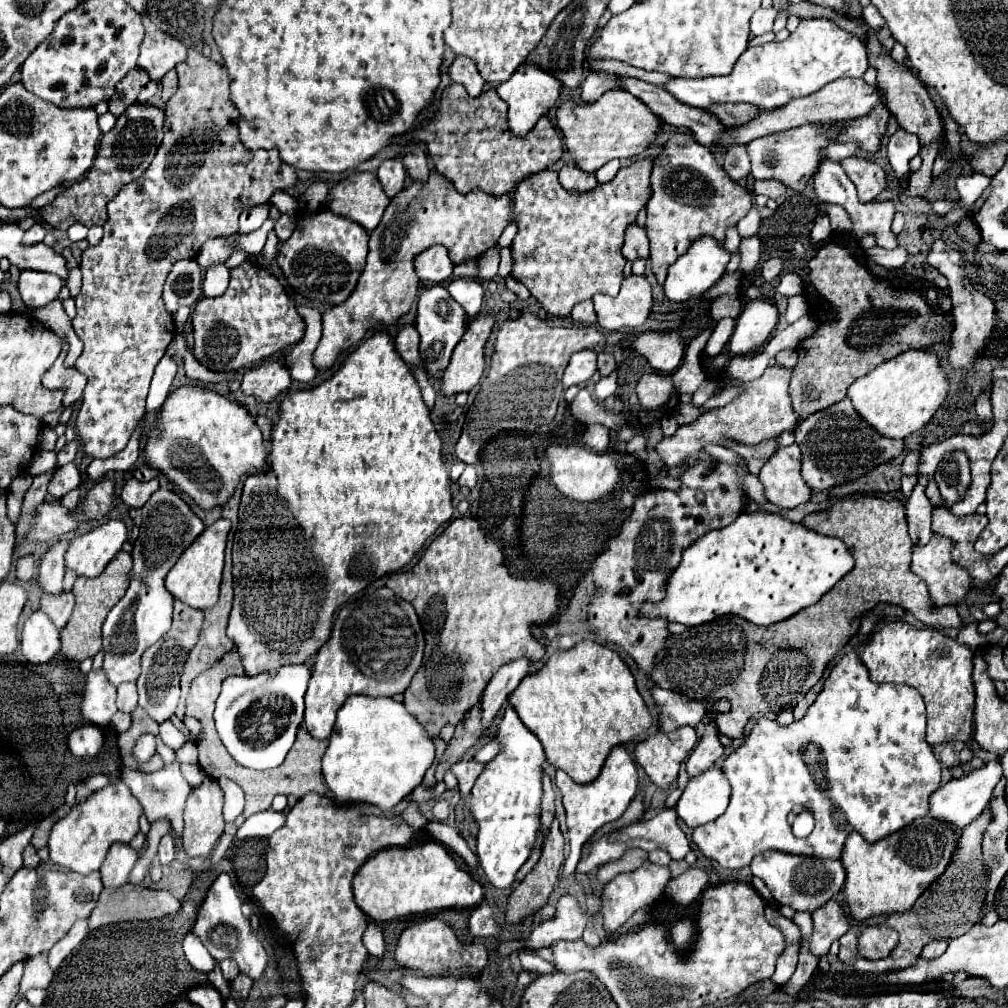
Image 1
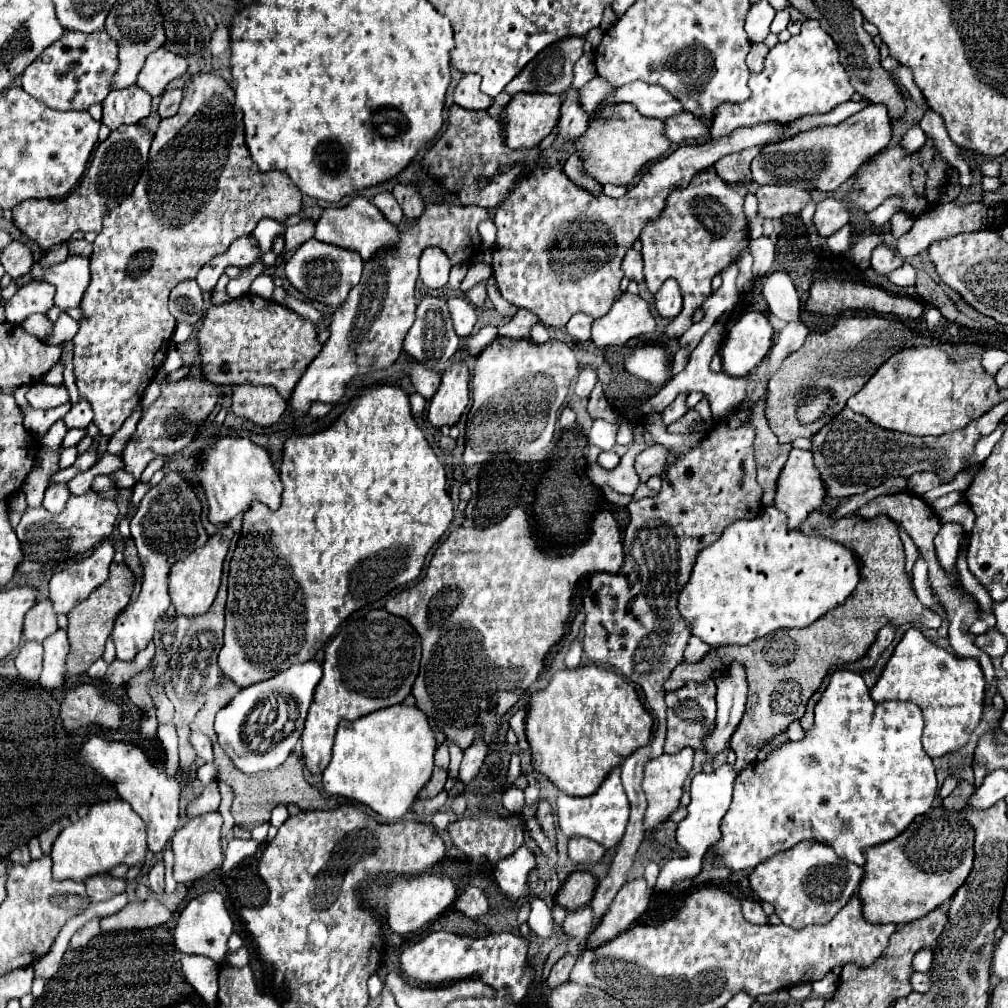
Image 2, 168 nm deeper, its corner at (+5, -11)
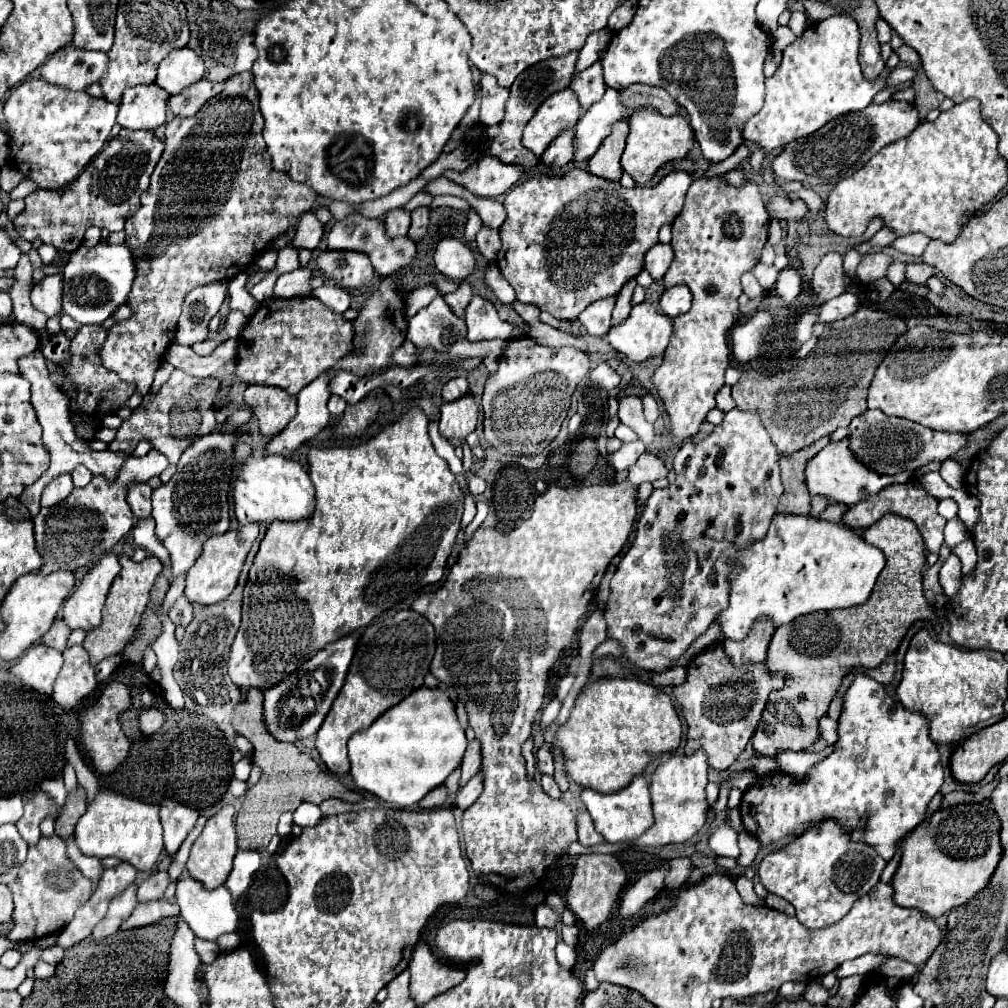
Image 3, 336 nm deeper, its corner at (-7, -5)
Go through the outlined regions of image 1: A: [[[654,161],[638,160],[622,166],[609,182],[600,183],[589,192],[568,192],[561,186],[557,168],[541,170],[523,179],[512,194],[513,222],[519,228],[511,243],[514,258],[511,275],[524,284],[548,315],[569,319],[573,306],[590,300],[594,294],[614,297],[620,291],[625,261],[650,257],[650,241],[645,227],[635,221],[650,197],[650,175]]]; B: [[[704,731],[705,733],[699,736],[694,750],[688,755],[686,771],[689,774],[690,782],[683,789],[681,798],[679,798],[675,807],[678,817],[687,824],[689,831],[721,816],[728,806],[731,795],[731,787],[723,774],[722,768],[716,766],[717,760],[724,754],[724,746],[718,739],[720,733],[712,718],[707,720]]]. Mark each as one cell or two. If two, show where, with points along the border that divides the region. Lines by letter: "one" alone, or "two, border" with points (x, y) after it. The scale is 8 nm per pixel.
A: two, border (634, 221), (623, 232), (621, 253), (626, 259)
B: two, border (715, 765), (710, 766), (690, 779)

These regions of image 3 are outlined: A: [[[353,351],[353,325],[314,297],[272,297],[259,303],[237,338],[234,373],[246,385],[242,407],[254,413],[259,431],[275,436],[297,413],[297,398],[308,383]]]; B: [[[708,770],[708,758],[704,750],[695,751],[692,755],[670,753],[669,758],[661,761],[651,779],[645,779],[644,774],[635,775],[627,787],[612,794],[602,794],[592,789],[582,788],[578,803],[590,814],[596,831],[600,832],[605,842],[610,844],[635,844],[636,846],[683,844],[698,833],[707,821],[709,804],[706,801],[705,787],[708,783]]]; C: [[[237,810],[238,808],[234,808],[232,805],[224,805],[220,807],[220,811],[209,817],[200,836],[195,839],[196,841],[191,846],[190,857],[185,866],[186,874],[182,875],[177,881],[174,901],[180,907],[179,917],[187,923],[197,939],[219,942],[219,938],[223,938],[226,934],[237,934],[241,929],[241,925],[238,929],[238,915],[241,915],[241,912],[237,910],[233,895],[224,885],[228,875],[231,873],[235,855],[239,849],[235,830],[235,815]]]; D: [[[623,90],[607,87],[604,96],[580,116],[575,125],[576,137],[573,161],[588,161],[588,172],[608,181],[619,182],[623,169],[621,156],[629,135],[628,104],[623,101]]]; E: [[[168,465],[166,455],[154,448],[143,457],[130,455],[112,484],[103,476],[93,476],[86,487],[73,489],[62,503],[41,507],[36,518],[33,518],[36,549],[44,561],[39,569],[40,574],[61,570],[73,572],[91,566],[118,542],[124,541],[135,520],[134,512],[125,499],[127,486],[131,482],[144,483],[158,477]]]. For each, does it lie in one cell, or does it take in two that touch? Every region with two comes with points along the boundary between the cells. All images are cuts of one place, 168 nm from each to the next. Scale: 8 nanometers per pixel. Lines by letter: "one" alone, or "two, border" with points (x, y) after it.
A: two, border (247, 386), (249, 384), (273, 385), (287, 390), (294, 396)
B: two, border (648, 780), (652, 824), (631, 843)
C: two, border (185, 874), (201, 882), (206, 887), (223, 885)
D: two, border (626, 120), (618, 121), (611, 128), (609, 135), (587, 160)
E: one

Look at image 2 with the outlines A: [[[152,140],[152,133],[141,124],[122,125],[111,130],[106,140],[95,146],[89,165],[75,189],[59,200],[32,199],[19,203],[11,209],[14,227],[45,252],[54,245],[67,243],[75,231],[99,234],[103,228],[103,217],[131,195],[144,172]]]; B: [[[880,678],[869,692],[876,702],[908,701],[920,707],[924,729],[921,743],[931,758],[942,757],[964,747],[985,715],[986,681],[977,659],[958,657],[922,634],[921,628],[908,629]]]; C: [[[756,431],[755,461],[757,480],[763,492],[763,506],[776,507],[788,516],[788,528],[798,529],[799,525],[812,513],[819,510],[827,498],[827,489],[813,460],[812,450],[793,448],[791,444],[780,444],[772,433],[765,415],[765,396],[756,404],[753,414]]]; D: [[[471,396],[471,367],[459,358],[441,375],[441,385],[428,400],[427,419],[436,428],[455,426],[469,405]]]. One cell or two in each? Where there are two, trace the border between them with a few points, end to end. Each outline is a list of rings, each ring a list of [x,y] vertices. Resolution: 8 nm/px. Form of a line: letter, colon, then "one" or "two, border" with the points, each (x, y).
A: one
B: one
C: two, border (793, 448), (788, 453), (787, 459), (776, 478), (773, 506)
D: one

